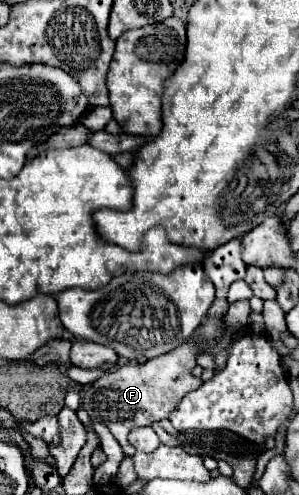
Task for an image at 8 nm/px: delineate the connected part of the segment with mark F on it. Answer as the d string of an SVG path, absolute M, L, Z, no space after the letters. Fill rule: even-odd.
M205 318L199 324L197 332L193 332L193 336L185 344L181 344L181 348L175 348L165 356L151 358L145 364L123 364L119 370L109 372L103 378L89 384L81 398L83 408L87 410L91 420L107 426L109 432L117 438L117 442L125 446L125 438L133 428L151 426L167 418L187 392L203 384L199 378L191 374L191 370L195 368L197 356L203 354L213 340L221 338L221 334L223 334L223 320Z

